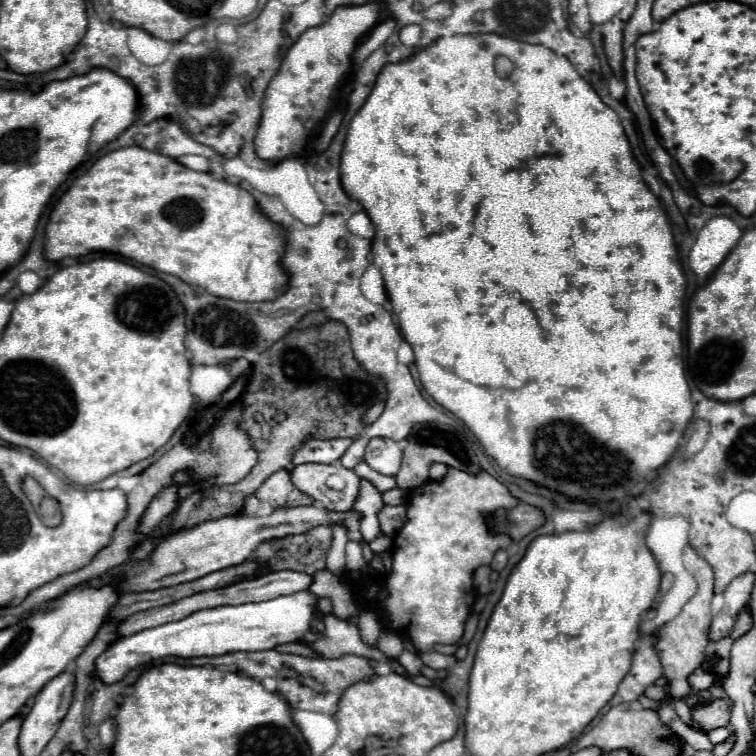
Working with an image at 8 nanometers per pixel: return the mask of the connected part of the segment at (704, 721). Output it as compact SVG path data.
M712 700L706 704L696 704L692 708L692 722L700 732L708 732L730 722L730 704L726 700Z

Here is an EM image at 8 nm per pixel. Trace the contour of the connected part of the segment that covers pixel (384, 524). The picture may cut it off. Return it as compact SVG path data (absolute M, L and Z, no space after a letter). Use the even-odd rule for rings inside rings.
M398 504L398 506L382 506L382 510L378 512L378 520L380 520L380 528L384 534L394 536L394 532L398 532L404 526L406 520L406 504Z

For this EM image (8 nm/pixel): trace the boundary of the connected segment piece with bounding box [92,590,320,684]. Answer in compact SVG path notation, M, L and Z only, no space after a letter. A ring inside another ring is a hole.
M308 590L278 596L266 602L250 602L238 606L218 606L198 610L182 620L168 622L156 628L136 632L128 638L120 638L110 648L106 648L94 662L92 676L104 684L120 682L130 670L160 660L166 656L194 658L194 656L222 656L230 652L256 652L270 650L278 644L294 642L296 638L318 638L312 634L312 618L316 618L316 596Z

